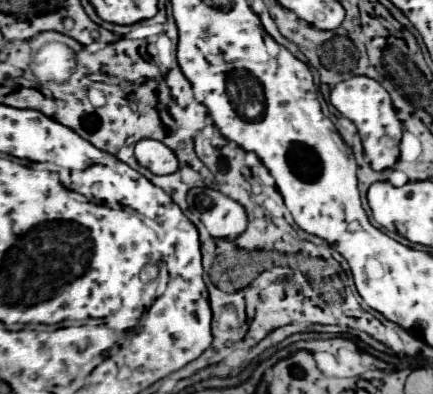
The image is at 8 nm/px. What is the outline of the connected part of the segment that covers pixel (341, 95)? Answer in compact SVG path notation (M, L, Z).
M351 77L347 81L341 81L333 89L333 100L329 102L347 119L351 119L359 131L359 137L363 141L363 149L371 161L371 167L381 171L395 165L399 159L399 143L403 135L403 123L397 119L395 109L391 105L389 93L369 77Z

